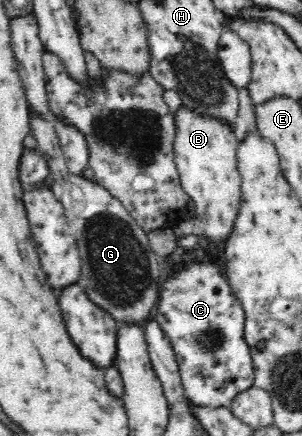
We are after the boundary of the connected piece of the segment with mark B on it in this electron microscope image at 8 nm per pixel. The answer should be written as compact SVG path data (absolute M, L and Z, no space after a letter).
M180 105L174 115L176 126L173 152L179 180L195 205L195 215L172 226L176 237L204 235L214 243L224 243L234 229L241 203L241 175L237 168L239 140L230 123L201 115L192 107Z

